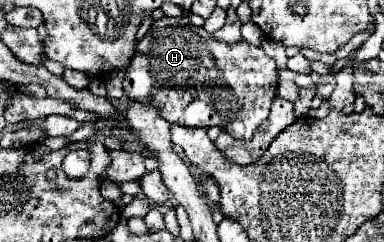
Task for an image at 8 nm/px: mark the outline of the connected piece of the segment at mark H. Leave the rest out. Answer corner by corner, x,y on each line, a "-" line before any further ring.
164,16
156,24
152,24
148,34
138,42
136,56
130,62
130,68
126,68
124,78
126,96
132,100
140,100
144,104
154,104
156,108
160,108
160,116
164,116
168,122
176,122
180,126
190,128
218,126
238,140
250,140
258,124
268,118
272,100
276,98
276,86
276,62
274,58
266,56
266,52
260,46
252,46
244,40
238,44
222,44
208,36
204,28
192,26
186,16

